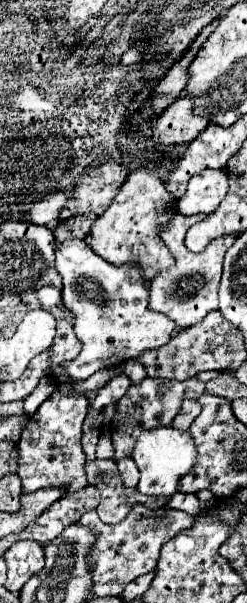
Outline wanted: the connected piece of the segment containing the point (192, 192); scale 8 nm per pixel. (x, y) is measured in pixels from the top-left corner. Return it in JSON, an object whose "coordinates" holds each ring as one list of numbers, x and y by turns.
{"coordinates":[[204,170,190,178,188,188,182,198,178,198,178,212,192,214,212,214,228,192,226,172]]}

